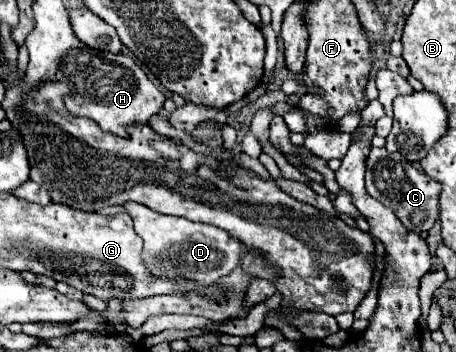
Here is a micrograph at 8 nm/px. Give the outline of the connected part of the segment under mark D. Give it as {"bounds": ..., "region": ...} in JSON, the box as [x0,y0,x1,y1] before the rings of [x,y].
{"bounds":[125,202,277,286],"region":[[[127,202],[125,204],[127,214],[133,218],[135,232],[143,238],[143,254],[145,264],[153,276],[165,276],[165,278],[189,278],[197,284],[211,286],[215,284],[221,276],[231,274],[237,266],[241,266],[245,272],[265,278],[265,280],[275,280],[277,270],[269,268],[265,264],[263,254],[259,252],[247,252],[245,246],[237,244],[235,238],[231,238],[225,230],[201,224],[201,222],[191,222],[187,218],[177,218],[177,216],[165,216],[159,214],[147,206],[141,206],[137,202]]]}

